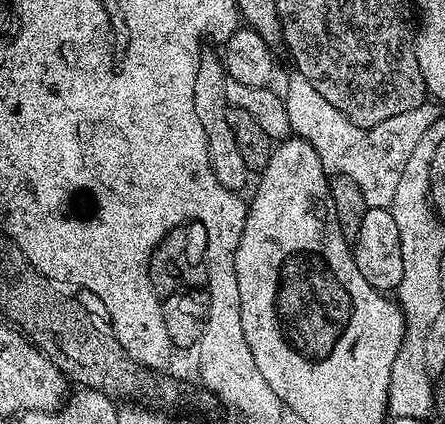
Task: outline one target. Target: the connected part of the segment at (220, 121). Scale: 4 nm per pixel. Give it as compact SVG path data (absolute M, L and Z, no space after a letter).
M201 52L198 79L194 79L194 111L198 115L198 120L202 122L202 131L206 131L210 167L218 179L218 183L222 183L222 187L227 189L240 191L247 183L250 171L246 167L246 163L242 163L242 151L238 151L234 131L230 131L230 119L228 118L230 106L226 99L226 83L229 80L221 54L219 52Z

